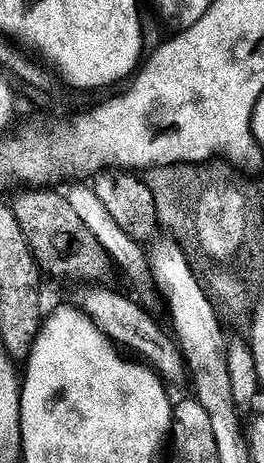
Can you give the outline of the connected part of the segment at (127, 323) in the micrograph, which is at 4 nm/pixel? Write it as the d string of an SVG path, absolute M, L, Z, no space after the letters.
M85 284L78 296L76 305L100 328L116 345L137 352L168 385L179 384L186 379L187 367L178 343L167 338L162 328L135 301L105 288L103 284Z

